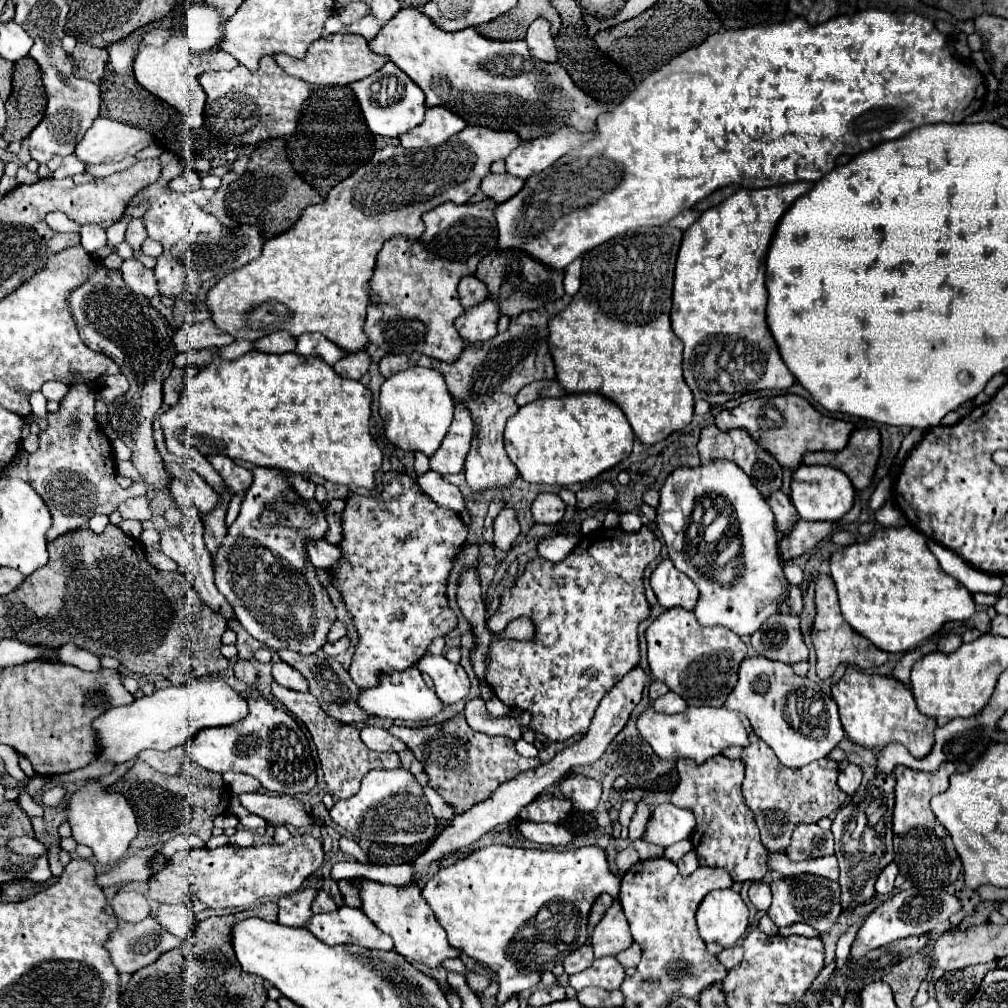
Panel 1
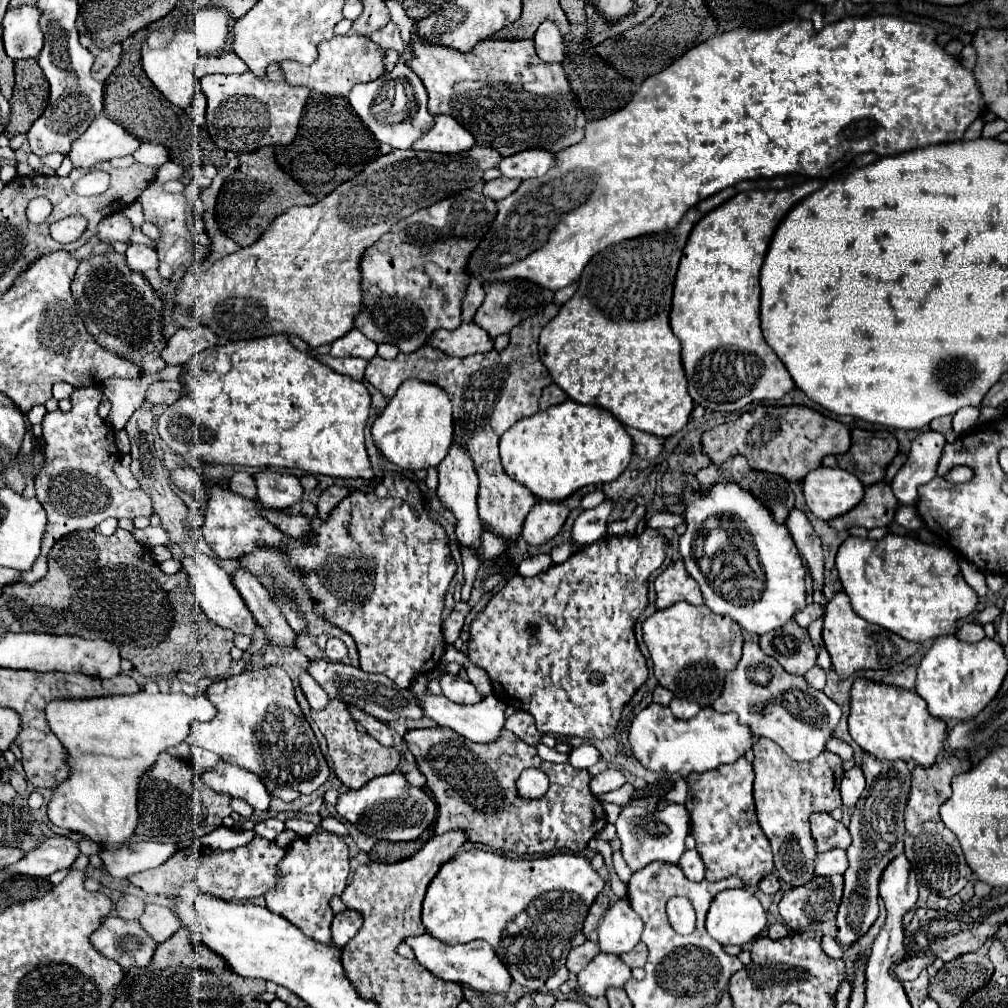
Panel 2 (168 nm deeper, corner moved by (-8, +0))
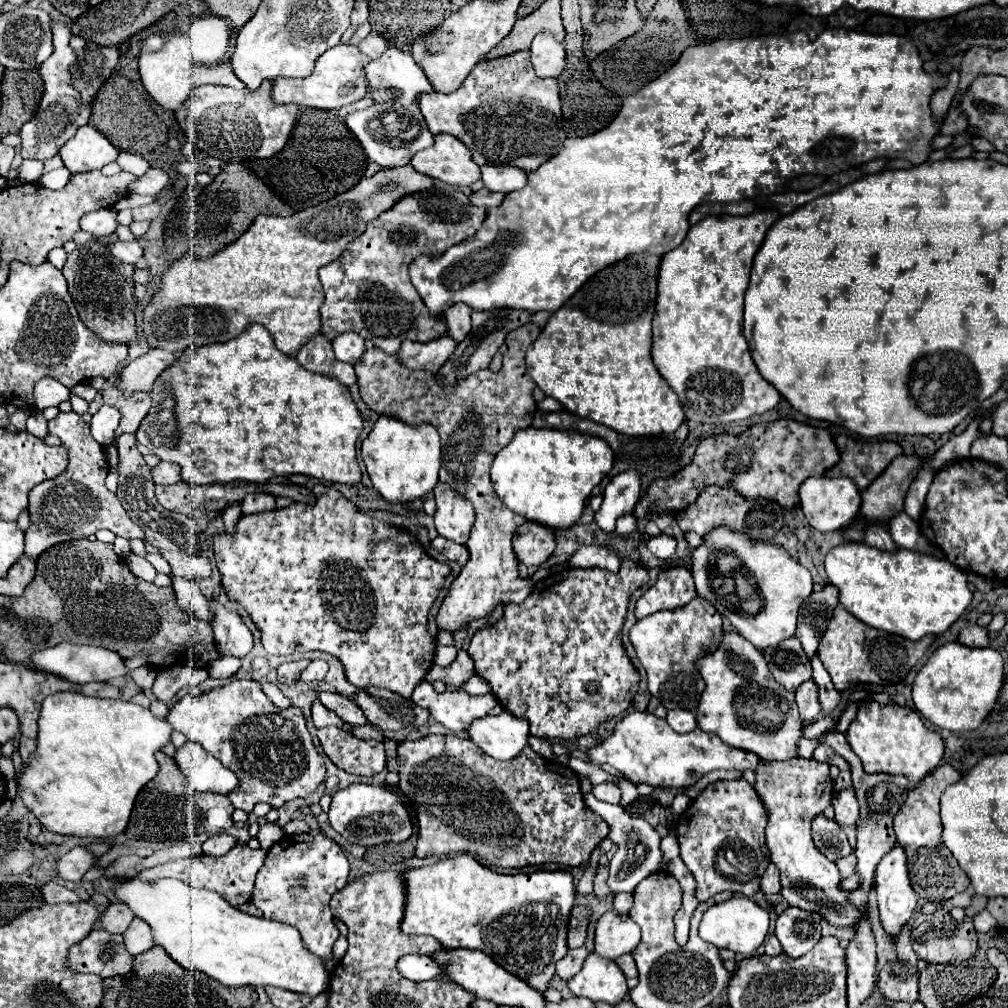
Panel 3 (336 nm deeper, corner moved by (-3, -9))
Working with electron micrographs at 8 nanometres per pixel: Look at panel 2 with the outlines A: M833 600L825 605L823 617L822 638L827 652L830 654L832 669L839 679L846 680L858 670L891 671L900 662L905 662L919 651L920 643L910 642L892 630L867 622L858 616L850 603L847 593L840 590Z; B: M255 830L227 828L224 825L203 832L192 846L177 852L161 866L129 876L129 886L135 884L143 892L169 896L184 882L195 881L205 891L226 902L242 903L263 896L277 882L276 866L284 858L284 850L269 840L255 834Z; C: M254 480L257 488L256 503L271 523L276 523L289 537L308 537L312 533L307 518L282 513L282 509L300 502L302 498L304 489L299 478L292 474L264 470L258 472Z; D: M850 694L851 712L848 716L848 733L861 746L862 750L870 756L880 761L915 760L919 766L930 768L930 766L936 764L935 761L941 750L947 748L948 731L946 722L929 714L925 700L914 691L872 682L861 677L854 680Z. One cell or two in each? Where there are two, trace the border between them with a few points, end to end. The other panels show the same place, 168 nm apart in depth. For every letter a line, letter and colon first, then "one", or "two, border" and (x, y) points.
A: one
B: two, border (255, 834), (244, 845), (228, 850), (211, 847), (198, 841)
C: two, border (257, 501), (270, 508), (281, 509)
D: one

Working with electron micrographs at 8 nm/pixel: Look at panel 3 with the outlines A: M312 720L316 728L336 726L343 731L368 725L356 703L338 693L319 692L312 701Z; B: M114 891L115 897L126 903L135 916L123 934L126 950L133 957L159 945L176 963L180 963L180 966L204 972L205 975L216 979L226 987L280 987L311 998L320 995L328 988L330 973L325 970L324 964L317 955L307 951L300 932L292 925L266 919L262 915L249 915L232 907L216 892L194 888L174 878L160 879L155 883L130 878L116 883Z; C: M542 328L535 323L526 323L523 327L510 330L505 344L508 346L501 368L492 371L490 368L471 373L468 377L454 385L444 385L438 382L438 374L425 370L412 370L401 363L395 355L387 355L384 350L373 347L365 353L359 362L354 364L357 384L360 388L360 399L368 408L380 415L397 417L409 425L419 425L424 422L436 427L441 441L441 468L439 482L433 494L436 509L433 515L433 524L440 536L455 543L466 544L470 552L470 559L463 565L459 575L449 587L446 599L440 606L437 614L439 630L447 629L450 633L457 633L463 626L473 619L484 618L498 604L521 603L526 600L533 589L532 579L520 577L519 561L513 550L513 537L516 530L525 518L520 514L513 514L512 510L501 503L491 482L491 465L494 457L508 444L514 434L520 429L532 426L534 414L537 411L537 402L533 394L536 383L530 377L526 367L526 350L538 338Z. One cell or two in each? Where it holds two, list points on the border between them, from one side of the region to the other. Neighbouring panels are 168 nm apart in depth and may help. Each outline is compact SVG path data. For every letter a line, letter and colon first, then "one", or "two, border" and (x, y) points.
A: two, border (316, 695), (327, 708), (352, 728)
B: two, border (135, 918), (141, 918), (150, 927), (152, 941), (155, 944)
C: two, border (439, 482), (443, 482), (457, 490), (471, 502), (475, 518), (466, 543)

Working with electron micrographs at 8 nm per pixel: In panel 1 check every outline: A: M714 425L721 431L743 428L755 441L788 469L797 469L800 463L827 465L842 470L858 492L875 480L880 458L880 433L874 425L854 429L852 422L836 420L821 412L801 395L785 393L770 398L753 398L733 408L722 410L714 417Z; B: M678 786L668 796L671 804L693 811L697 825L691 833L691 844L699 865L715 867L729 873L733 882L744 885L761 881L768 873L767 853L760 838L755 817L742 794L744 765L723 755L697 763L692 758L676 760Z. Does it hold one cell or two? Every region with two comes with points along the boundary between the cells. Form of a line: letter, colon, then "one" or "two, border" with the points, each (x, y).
A: two, border (854, 429), (847, 443), (837, 451), (808, 451), (802, 457), (802, 462)
B: one

